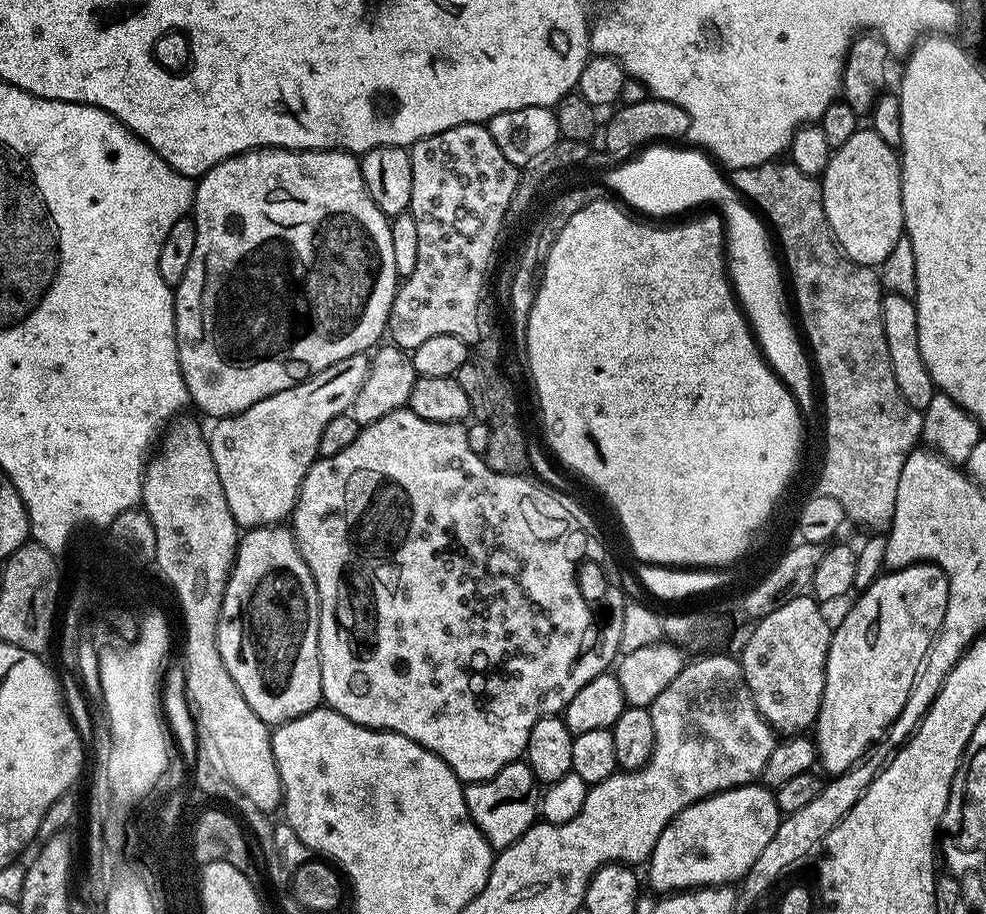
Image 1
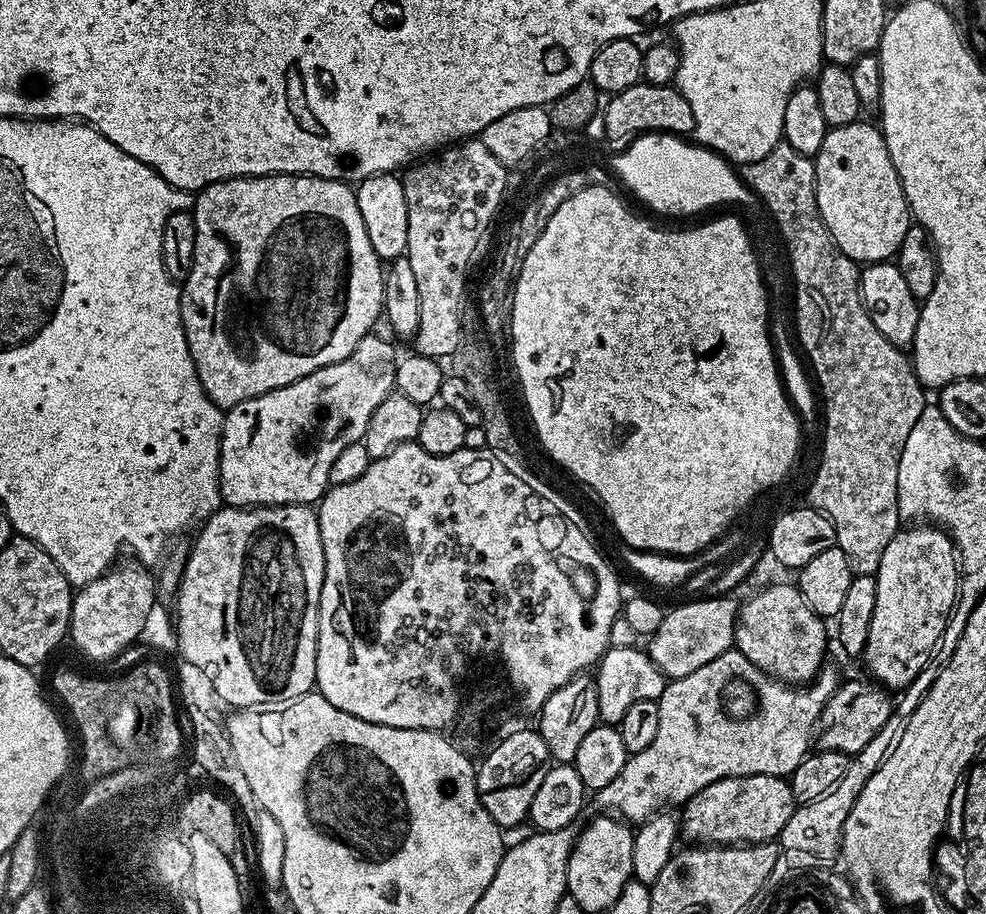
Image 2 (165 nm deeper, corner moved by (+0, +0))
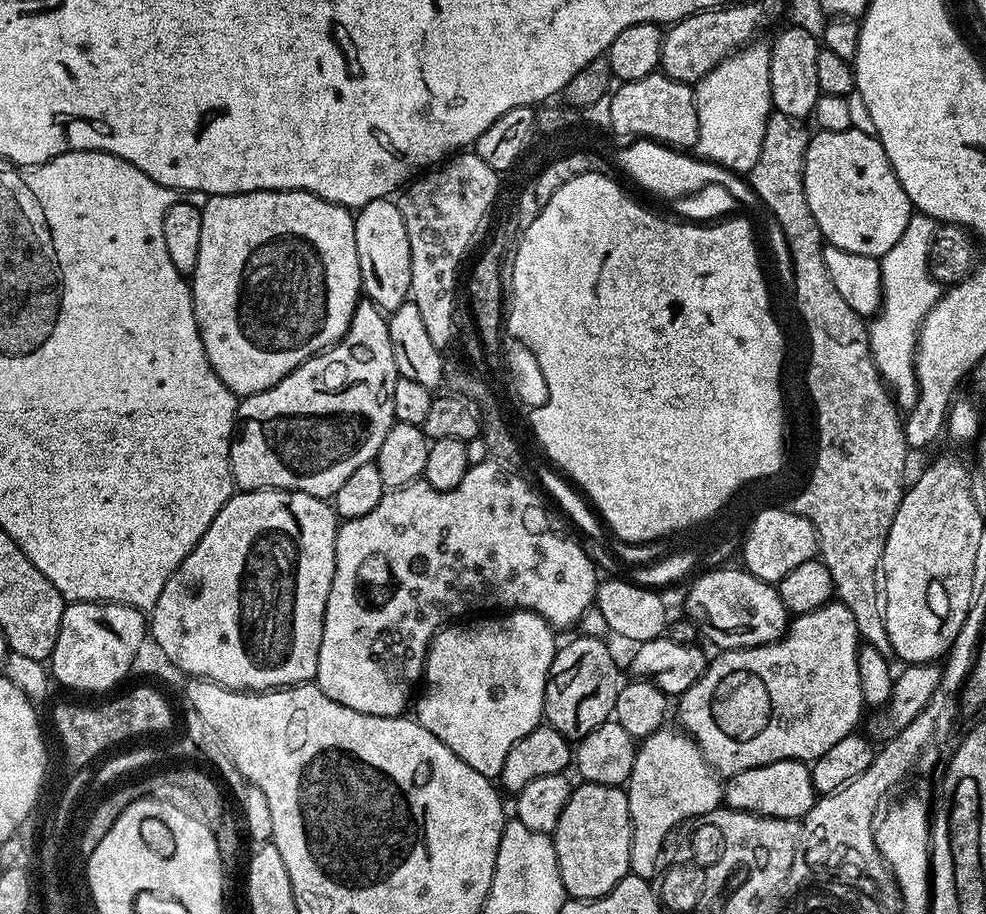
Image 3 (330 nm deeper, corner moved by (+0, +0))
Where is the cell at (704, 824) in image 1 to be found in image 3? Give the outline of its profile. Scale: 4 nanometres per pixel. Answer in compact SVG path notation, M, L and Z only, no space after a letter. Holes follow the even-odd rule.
M779 760L766 766L742 770L727 777L723 785L723 803L740 812L754 812L757 816L772 816L783 820L800 820L808 813L810 806L818 799L812 785L812 770L802 760Z

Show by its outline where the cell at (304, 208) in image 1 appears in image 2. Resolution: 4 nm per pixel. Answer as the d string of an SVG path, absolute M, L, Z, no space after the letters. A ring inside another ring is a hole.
M236 176L232 180L220 180L216 184L208 184L200 189L194 200L194 215L196 217L196 241L194 242L194 266L190 270L188 279L183 281L182 291L180 293L180 317L184 323L184 333L186 342L190 346L190 354L194 366L198 370L198 378L202 382L202 390L206 390L208 397L220 407L221 410L227 410L240 404L244 400L249 400L255 396L266 394L275 388L290 386L290 382L298 382L298 378L308 376L314 370L330 366L334 362L342 362L362 342L362 338L373 331L376 319L381 319L384 311L384 273L385 265L382 263L378 254L374 254L374 246L370 246L370 234L366 234L366 222L362 222L362 214L358 210L355 191L343 180L327 180L321 176Z

